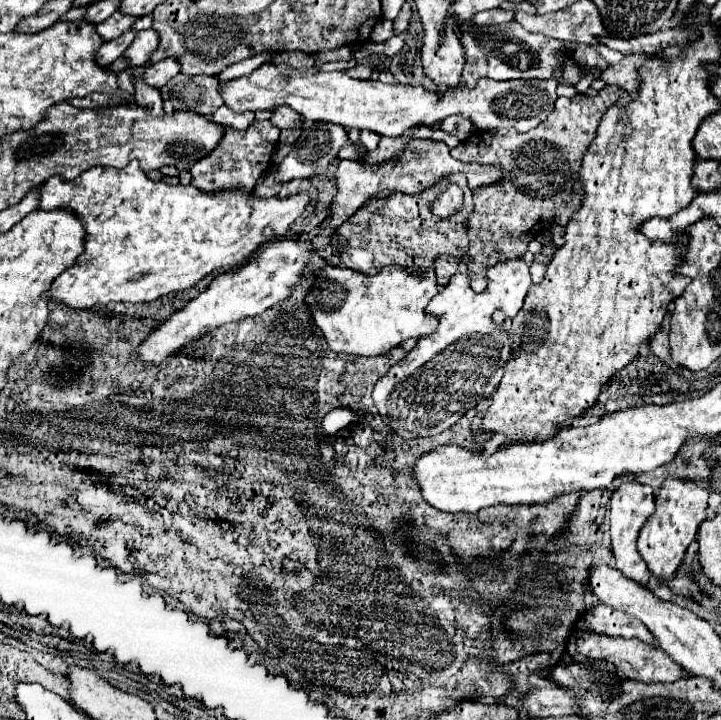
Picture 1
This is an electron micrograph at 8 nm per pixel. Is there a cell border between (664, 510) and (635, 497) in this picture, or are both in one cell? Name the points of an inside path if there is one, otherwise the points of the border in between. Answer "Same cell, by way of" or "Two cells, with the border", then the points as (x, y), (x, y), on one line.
Two cells, with the border (652, 575), (647, 563), (639, 554), (637, 540), (639, 532), (643, 529), (649, 516), (655, 511), (655, 492)

